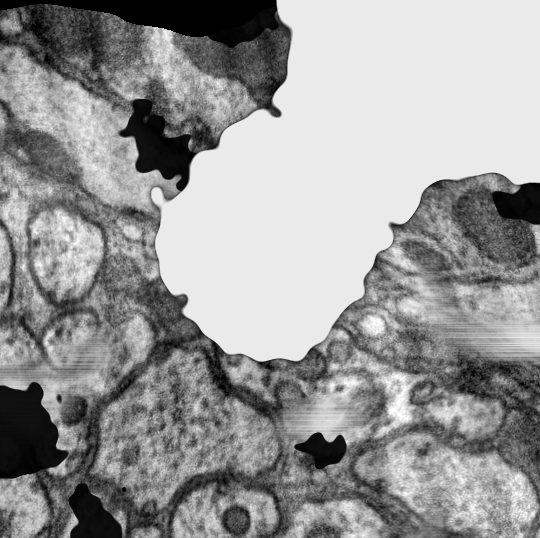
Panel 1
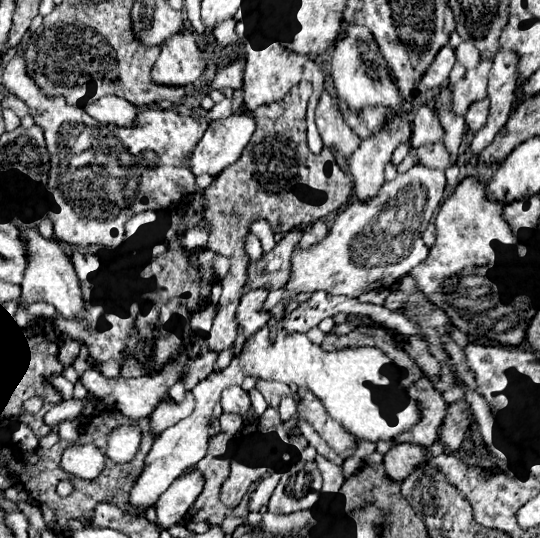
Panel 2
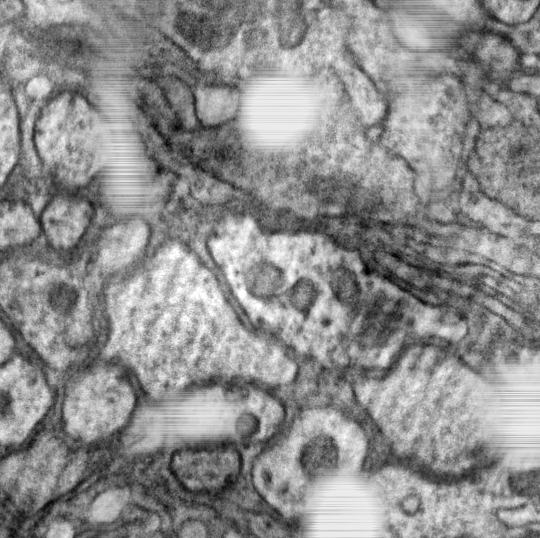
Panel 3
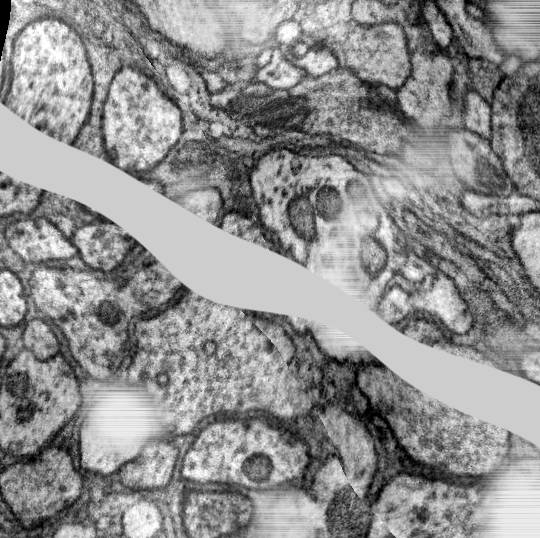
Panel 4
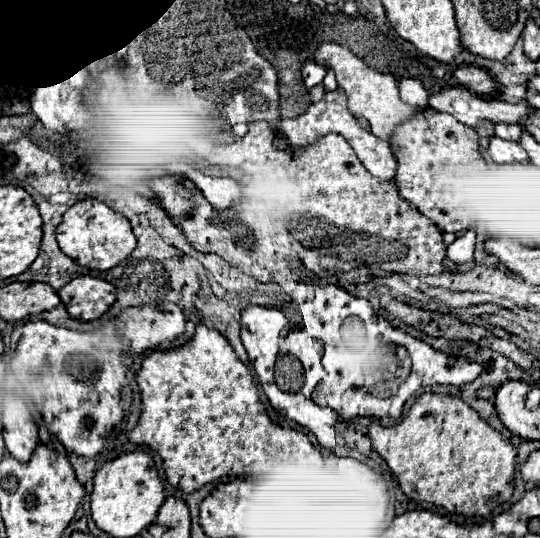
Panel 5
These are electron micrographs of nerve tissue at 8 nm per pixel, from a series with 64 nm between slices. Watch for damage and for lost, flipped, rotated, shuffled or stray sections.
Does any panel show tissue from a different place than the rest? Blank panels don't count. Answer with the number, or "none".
2

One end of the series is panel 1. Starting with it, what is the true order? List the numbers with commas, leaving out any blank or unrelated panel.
1, 4, 3, 5

